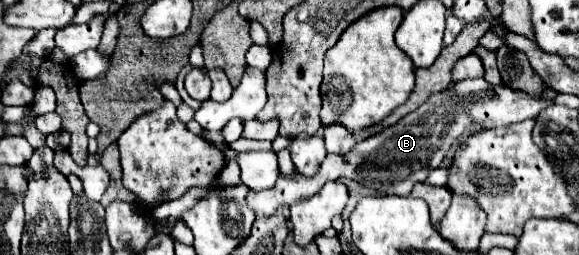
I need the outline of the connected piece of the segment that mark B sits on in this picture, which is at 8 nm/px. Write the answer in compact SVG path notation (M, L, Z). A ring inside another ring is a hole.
M468 79L452 83L446 91L432 95L416 111L402 117L400 123L394 123L392 127L386 127L384 131L356 143L352 151L348 151L348 155L326 155L326 159L320 165L320 171L314 177L294 175L290 153L288 149L282 149L278 153L280 177L276 187L266 191L250 191L248 203L258 217L272 215L278 209L278 205L288 207L300 199L308 199L316 195L326 181L336 179L352 179L362 185L370 185L382 195L410 195L414 183L418 183L418 179L424 181L428 173L442 163L446 151L466 133L466 129L470 129L470 125L482 125L484 129L492 129L532 119L544 107L550 107L556 95L558 91L546 87L540 97L530 97L524 95L524 91L490 85L486 83L486 79Z

